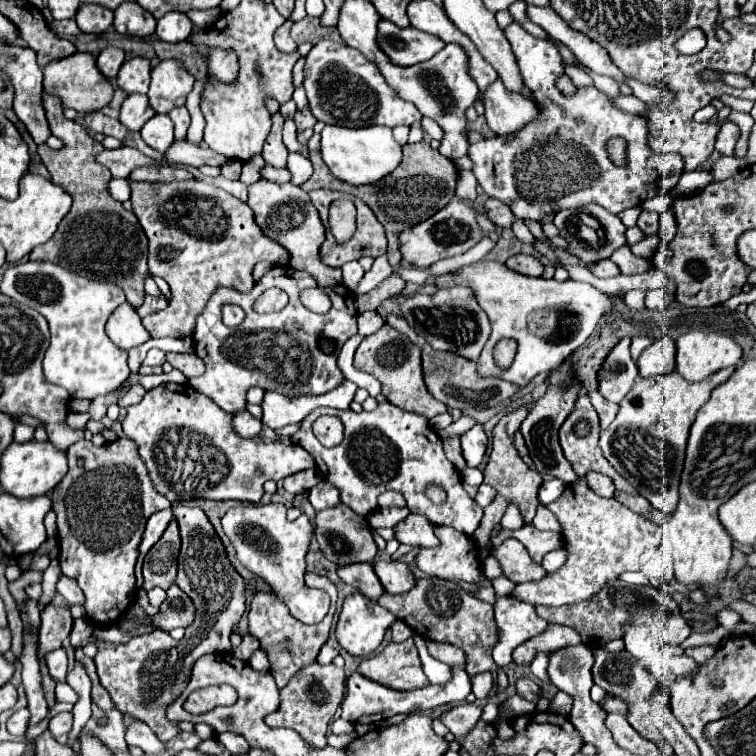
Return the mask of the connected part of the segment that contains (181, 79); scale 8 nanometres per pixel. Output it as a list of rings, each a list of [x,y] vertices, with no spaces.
[[[161,60],[151,70],[151,86],[147,92],[149,104],[157,114],[183,106],[187,94],[193,90],[195,78],[177,60]]]

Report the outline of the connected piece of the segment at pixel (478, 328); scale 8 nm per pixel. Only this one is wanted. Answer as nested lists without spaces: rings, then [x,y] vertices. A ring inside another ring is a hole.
[[[463,286],[439,290],[433,296],[415,294],[409,296],[399,304],[401,316],[407,320],[407,324],[423,336],[435,350],[441,352],[455,352],[457,356],[477,360],[481,354],[483,344],[487,342],[491,334],[491,326],[487,320],[487,314],[479,308],[473,292]]]

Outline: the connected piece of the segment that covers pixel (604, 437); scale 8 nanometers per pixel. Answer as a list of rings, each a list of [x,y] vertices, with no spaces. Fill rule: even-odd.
[[[733,366],[723,368],[695,384],[687,382],[677,372],[653,378],[637,378],[631,392],[623,398],[617,418],[607,430],[601,432],[599,446],[605,458],[657,510],[671,514],[677,508],[679,480],[685,460],[689,428],[699,408],[709,402],[713,388],[727,382],[733,370]],[[641,430],[647,436],[641,436]]]

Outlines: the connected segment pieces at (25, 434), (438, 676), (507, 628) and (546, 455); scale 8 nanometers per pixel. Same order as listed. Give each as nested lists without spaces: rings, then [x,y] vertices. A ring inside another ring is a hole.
[[[17,424],[17,426],[15,426],[13,440],[15,440],[15,442],[27,442],[27,440],[33,440],[33,432],[35,432],[35,428],[25,426],[25,424]]]
[[[415,634],[413,640],[415,640],[415,644],[417,644],[417,650],[419,650],[419,656],[421,656],[421,662],[423,662],[423,668],[425,668],[425,674],[427,674],[429,682],[431,682],[431,684],[445,684],[445,678],[451,678],[449,666],[443,664],[443,662],[433,660],[433,658],[427,654],[425,638],[421,638],[421,634]]]
[[[511,596],[499,598],[493,605],[497,622],[497,644],[492,650],[495,664],[507,666],[511,662],[511,652],[531,636],[541,634],[547,628],[547,620],[535,614],[535,608],[527,602],[519,602]]]
[[[567,358],[565,364],[561,364],[559,368],[555,368],[549,376],[549,388],[547,392],[531,406],[527,418],[523,420],[521,424],[521,434],[525,438],[525,444],[531,452],[531,458],[535,462],[535,468],[539,474],[549,474],[549,476],[555,476],[563,482],[573,482],[577,480],[577,474],[573,472],[571,464],[567,462],[567,458],[563,456],[563,450],[559,446],[559,440],[557,440],[557,430],[559,426],[565,422],[565,418],[571,414],[573,410],[573,404],[579,396],[579,390],[581,390],[581,382],[577,380],[575,376],[575,368],[573,368],[573,360]]]

